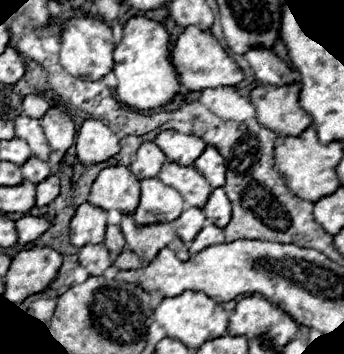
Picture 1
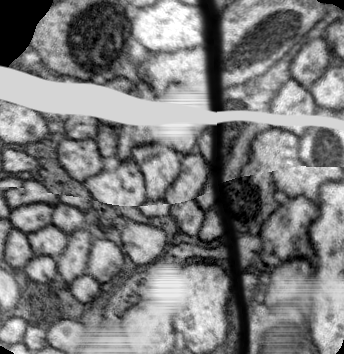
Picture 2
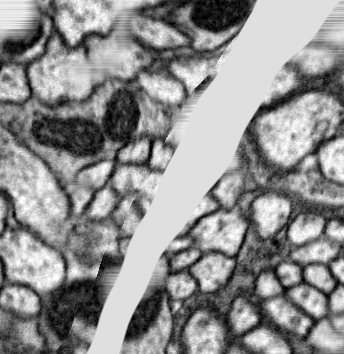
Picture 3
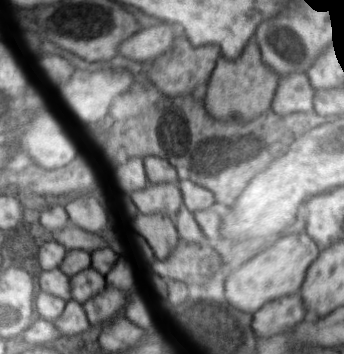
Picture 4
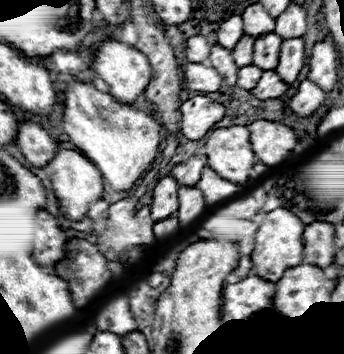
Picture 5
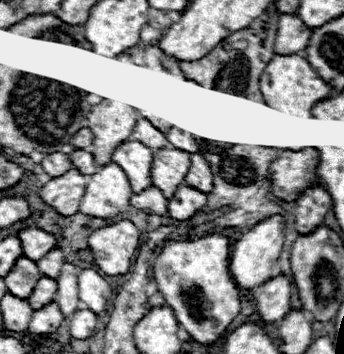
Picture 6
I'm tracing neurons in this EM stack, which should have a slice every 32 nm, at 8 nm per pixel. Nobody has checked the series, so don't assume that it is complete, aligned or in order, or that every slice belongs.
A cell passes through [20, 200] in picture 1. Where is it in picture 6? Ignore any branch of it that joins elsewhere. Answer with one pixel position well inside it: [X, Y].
[3, 255]

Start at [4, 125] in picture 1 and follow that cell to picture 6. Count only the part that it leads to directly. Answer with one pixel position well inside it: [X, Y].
[49, 318]

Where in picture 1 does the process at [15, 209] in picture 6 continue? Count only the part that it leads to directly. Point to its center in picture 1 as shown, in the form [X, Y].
[27, 228]

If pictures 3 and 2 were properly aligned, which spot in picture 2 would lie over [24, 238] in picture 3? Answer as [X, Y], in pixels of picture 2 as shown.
[195, 36]

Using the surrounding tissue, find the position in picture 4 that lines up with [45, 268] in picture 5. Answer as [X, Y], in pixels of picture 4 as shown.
[179, 30]

